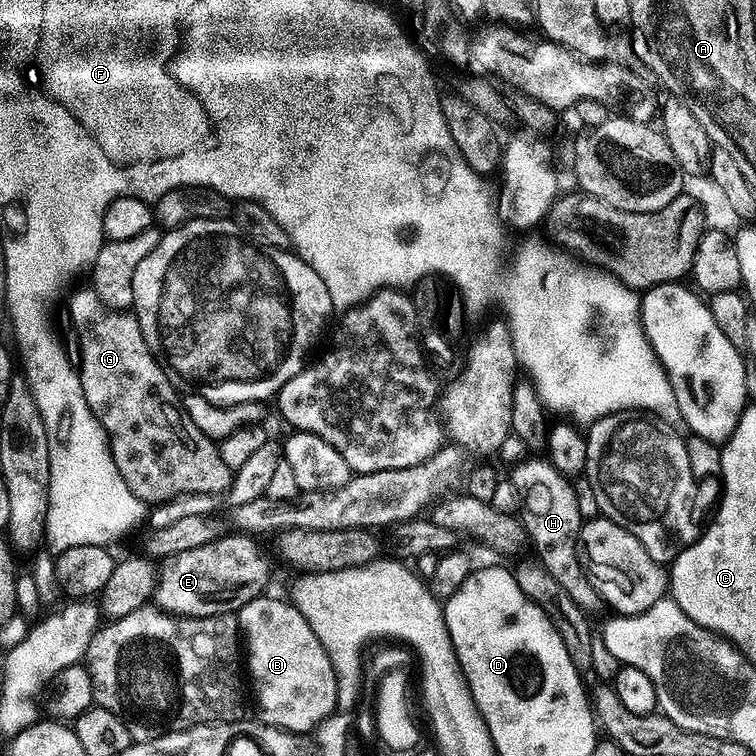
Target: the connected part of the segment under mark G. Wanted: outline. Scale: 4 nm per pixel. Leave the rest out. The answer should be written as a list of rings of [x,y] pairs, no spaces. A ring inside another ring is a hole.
[[[91,290],[75,292],[71,293],[73,296],[68,304],[68,312],[72,315],[72,324],[80,339],[78,371],[82,390],[86,394],[90,410],[108,433],[108,445],[112,451],[114,466],[118,466],[118,474],[122,474],[122,482],[126,482],[132,493],[149,506],[163,504],[175,496],[206,494],[219,497],[227,493],[232,484],[234,469],[222,462],[217,441],[202,434],[202,430],[198,430],[198,426],[190,422],[181,407],[181,393],[162,370],[150,346],[146,346],[135,315],[104,307]]]

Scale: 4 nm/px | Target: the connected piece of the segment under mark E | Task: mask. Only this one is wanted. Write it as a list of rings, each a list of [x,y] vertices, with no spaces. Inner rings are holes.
[[[247,534],[217,535],[215,540],[206,542],[206,546],[194,546],[194,550],[185,550],[182,554],[168,556],[159,561],[156,572],[154,593],[155,607],[162,612],[171,612],[174,616],[226,616],[239,613],[246,602],[261,595],[268,584],[268,560],[260,553],[255,539]]]

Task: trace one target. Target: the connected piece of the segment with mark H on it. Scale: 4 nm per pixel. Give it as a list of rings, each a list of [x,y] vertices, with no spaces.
[[[527,458],[521,461],[511,469],[510,479],[514,487],[520,491],[522,523],[528,532],[529,541],[533,545],[536,543],[535,559],[540,567],[566,590],[584,613],[593,614],[599,608],[603,609],[604,599],[598,594],[598,590],[594,590],[590,578],[586,578],[576,553],[576,539],[580,533],[582,517],[578,510],[578,498],[573,481],[561,474],[547,458]]]

